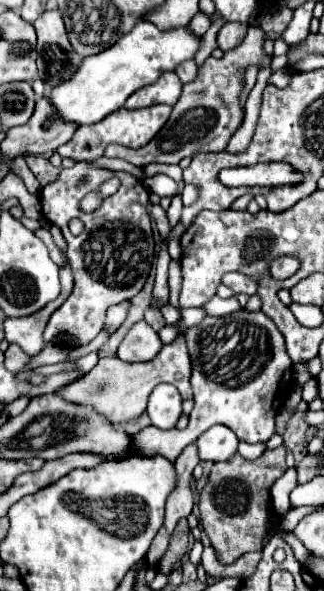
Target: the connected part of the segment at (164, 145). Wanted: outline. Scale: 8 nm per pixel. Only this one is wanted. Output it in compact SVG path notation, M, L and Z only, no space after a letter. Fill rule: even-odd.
M249 27L245 41L239 49L227 51L221 59L209 57L197 75L197 81L183 85L183 93L173 107L169 121L163 129L141 149L127 149L123 145L109 145L105 157L119 157L133 165L145 167L149 163L179 163L183 157L192 157L201 152L225 151L229 139L243 123L241 91L245 87L245 71L249 65L267 69L272 57L263 51L265 31L261 27ZM189 131L191 131L191 151L189 151Z

